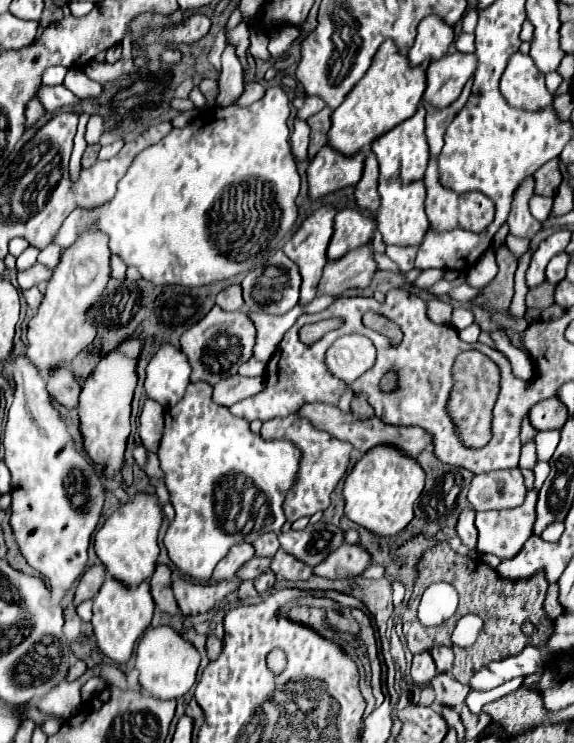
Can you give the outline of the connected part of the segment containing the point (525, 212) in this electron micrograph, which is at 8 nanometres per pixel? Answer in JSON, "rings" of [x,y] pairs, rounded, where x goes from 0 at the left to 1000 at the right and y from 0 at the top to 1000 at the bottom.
{"rings":[[[922,238],[908,252],[904,257],[897,260],[897,268],[894,268],[894,276],[890,276],[890,287],[887,287],[887,295],[883,295],[883,303],[887,303],[887,314],[897,316],[897,319],[915,319],[915,322],[929,322],[943,308],[946,308],[946,300],[932,297],[922,287],[922,268],[929,262],[929,238]]]}

